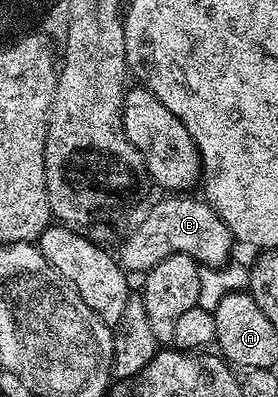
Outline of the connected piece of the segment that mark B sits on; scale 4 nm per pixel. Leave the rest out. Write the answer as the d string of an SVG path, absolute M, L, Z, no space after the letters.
M172 194L169 200L160 200L140 220L140 225L124 240L118 251L118 259L129 273L143 274L148 272L162 258L170 258L170 254L186 254L196 259L201 266L219 266L229 263L234 245L231 230L222 222L222 218L203 198L184 200L183 195Z

